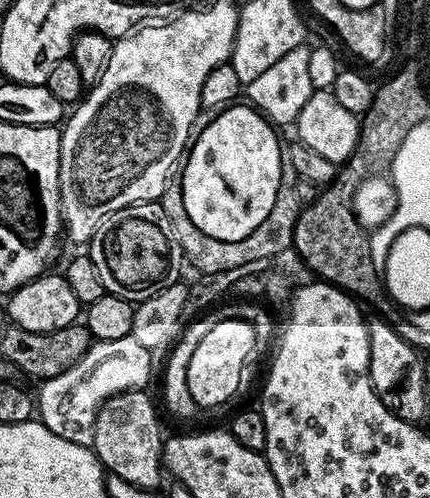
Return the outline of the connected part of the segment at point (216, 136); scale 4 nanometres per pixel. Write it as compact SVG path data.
M238 105L215 113L214 119L197 131L188 150L190 163L180 175L184 208L188 208L192 224L216 240L234 241L259 228L272 212L277 190L284 183L284 146L282 150L275 127L253 106Z

